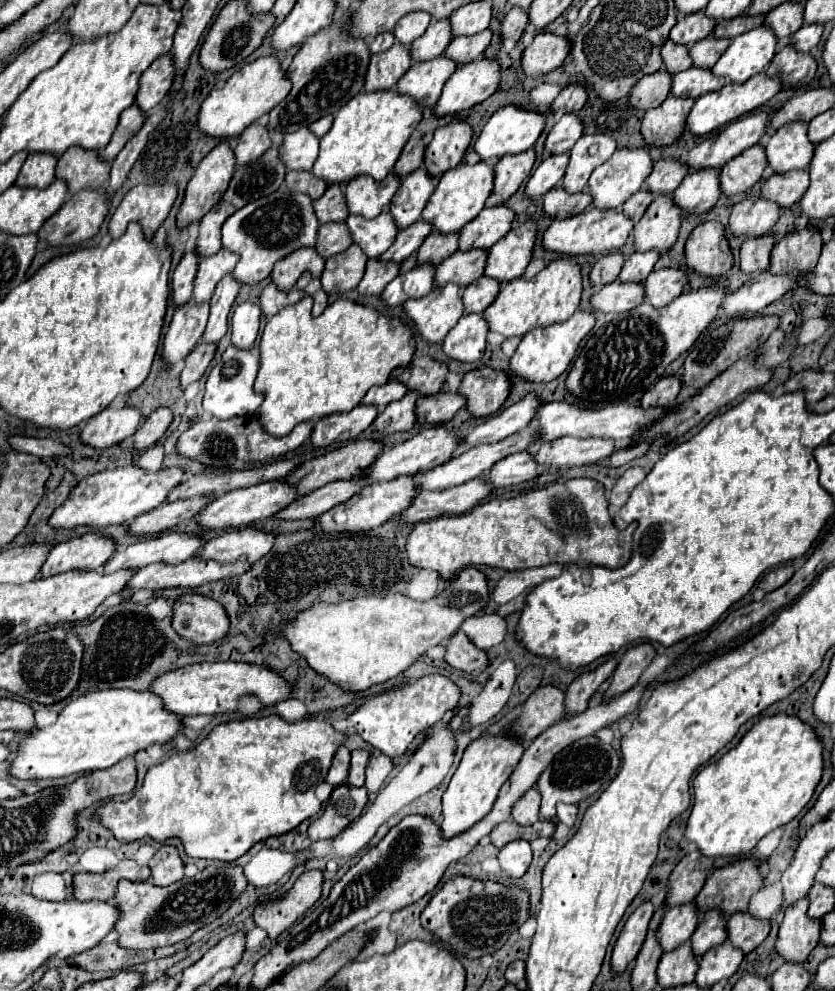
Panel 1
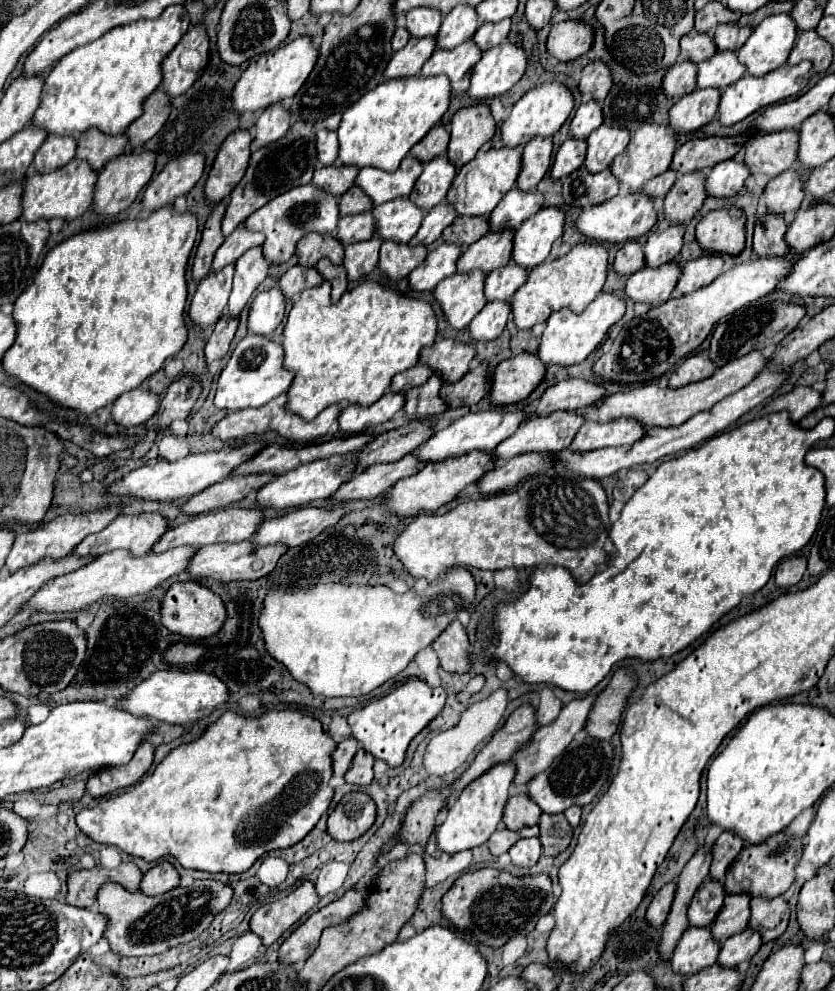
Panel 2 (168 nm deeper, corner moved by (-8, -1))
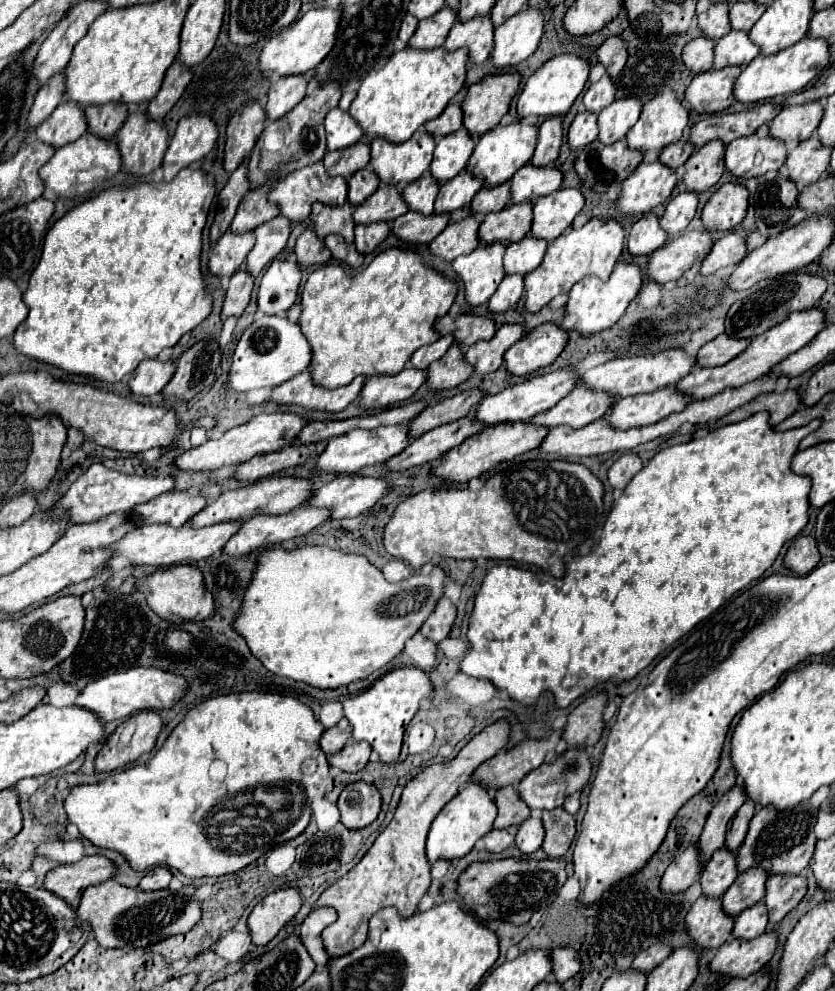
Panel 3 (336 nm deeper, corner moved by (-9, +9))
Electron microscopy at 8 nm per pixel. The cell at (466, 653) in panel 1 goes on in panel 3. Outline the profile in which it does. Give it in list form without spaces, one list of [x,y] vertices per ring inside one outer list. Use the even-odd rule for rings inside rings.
[[[441,597],[435,611],[431,613],[431,617],[427,617],[425,625],[421,627],[421,633],[435,643],[443,641],[451,631],[455,615],[457,615],[457,611],[455,611],[453,603],[447,597]]]

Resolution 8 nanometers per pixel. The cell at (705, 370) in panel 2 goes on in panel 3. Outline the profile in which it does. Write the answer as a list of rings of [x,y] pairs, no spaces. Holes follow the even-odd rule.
[[[725,333],[719,335],[717,339],[709,341],[707,345],[703,345],[697,353],[697,361],[703,367],[719,367],[725,365],[727,361],[735,359],[739,353],[743,353],[743,349],[749,345],[751,341],[743,341],[741,337],[727,337]]]

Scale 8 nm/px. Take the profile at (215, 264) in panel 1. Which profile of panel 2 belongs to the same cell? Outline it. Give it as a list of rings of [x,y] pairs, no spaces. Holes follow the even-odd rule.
[[[240,225],[216,251],[212,261],[212,271],[218,273],[222,267],[236,263],[236,259],[240,259],[250,247],[258,247],[262,243],[264,243],[262,233],[250,233],[244,229],[244,225]]]

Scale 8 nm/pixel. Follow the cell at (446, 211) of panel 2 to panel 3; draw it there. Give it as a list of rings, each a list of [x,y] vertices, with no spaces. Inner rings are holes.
[[[467,169],[455,175],[453,179],[441,183],[437,201],[435,201],[435,213],[451,213],[459,207],[465,207],[471,203],[471,197],[483,187],[483,181],[479,177],[471,175]]]

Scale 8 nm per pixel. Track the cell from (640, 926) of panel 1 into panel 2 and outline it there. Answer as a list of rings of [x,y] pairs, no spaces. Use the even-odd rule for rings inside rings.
[[[668,883],[654,895],[654,899],[646,911],[646,923],[654,923],[654,927],[660,927],[666,921],[670,903],[674,899],[674,889],[676,889],[676,883]]]

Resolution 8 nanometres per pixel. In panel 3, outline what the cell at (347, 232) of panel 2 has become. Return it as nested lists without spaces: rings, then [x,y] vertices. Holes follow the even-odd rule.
[[[381,183],[379,189],[355,209],[355,223],[361,225],[375,221],[393,221],[395,217],[401,217],[407,211],[407,205],[403,205],[403,197],[399,197],[399,193],[401,191],[397,185]]]

